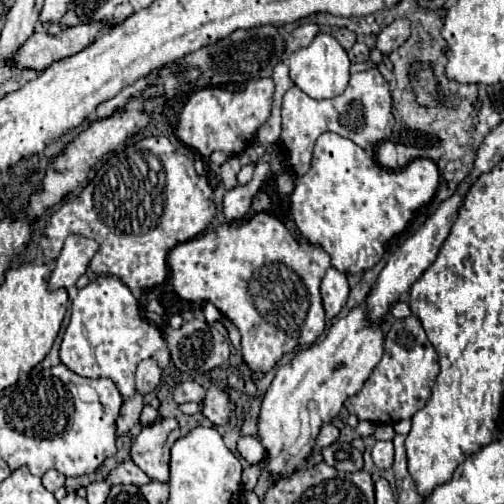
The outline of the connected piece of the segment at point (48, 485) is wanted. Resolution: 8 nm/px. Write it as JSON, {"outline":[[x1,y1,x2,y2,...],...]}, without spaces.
{"outline":[[51,469,51,471,47,471,45,475,43,475,43,487,47,489,47,491,57,491,59,487,63,487,63,483,65,483,65,475,61,475,59,471,55,471,55,469]]}

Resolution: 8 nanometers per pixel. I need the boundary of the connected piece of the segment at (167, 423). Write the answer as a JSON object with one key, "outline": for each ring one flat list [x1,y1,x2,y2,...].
{"outline":[[163,419,145,427,131,445,133,463,153,481,169,481,169,449,179,439,177,419]]}

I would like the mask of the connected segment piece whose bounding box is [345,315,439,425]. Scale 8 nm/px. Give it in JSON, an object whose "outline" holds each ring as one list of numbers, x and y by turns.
{"outline":[[411,315,403,321,393,321,385,335,385,351,381,363,373,369,363,389,345,401,345,407,359,419,367,419,375,425,393,425,401,419,411,419,427,403,437,373,439,357,429,343,419,319]]}

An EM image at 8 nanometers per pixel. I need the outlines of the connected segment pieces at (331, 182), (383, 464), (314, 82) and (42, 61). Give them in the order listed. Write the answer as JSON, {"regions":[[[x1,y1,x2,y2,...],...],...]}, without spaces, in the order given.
{"regions":[[[323,133,315,143,311,169,297,179,295,191,291,193,291,215,299,233,311,243,321,247,331,257,331,267,345,275,359,275,375,267,385,253,385,243,401,233,417,209,431,201,439,185,439,171,431,159,415,159,411,165,391,171,383,169,371,155,359,149,353,141,335,133]],[[377,441,373,447,373,463,379,469,389,469,393,465,393,443,391,441]],[[319,33,311,41,311,45,295,51,287,59,287,65,289,65,291,81,313,99,337,97,345,91,345,87,349,83,349,57,345,53,345,49,335,41,335,37,331,37,327,33]],[[77,25,63,29,59,35,49,33,33,33,11,57,15,67,19,69,35,69,43,71,51,63,71,57,83,51,89,43,93,43,95,35,101,31,101,25]]]}

